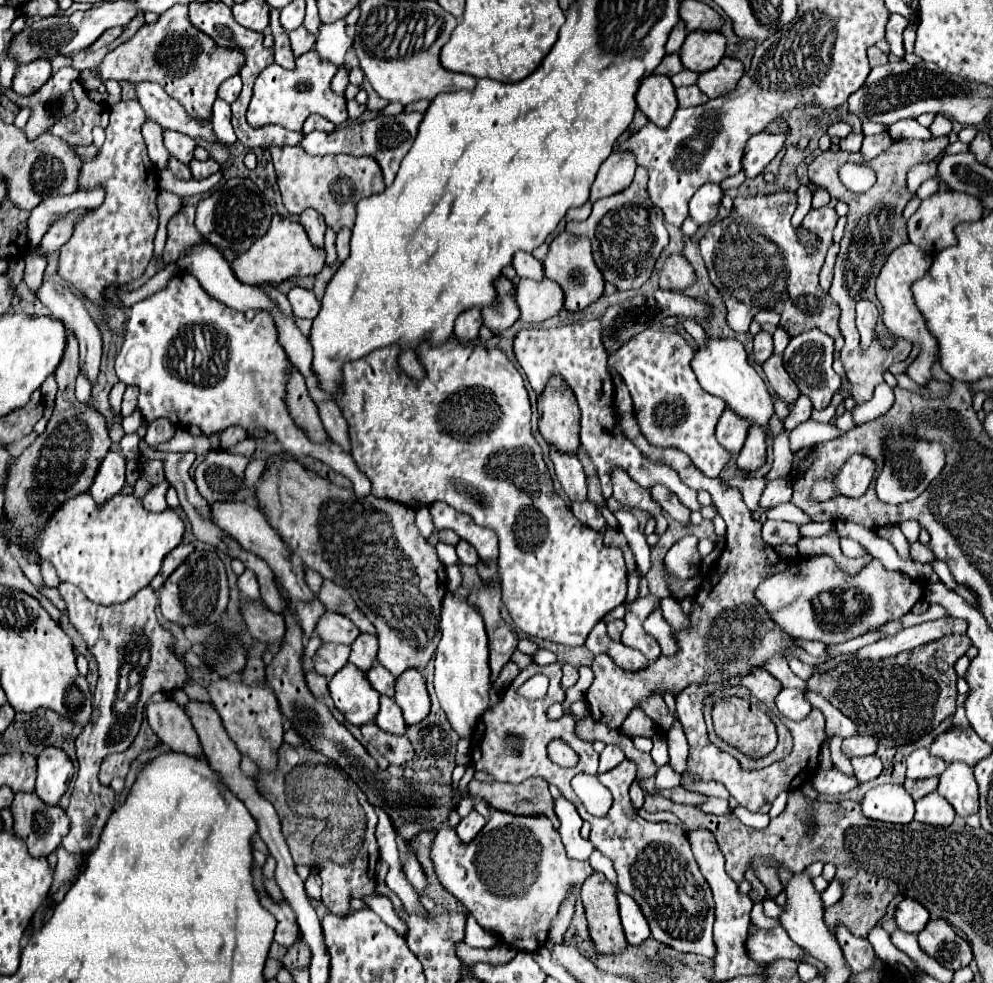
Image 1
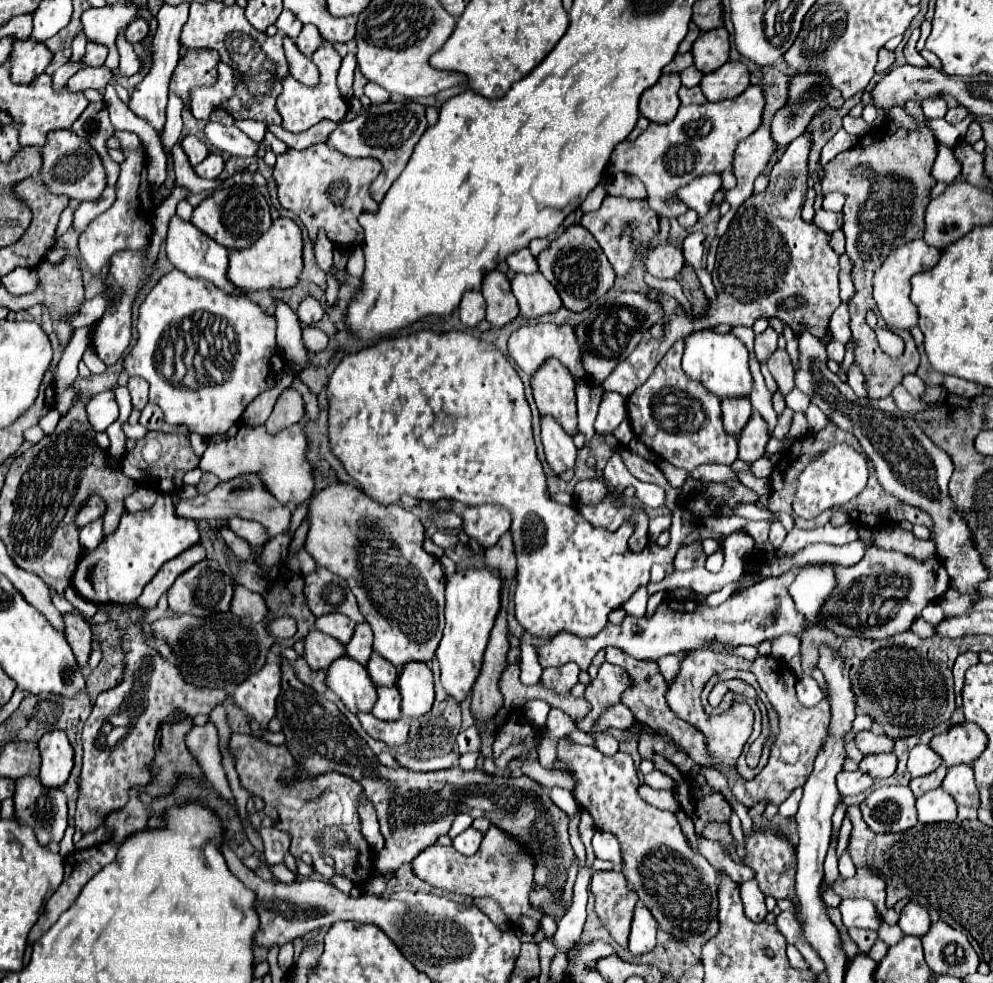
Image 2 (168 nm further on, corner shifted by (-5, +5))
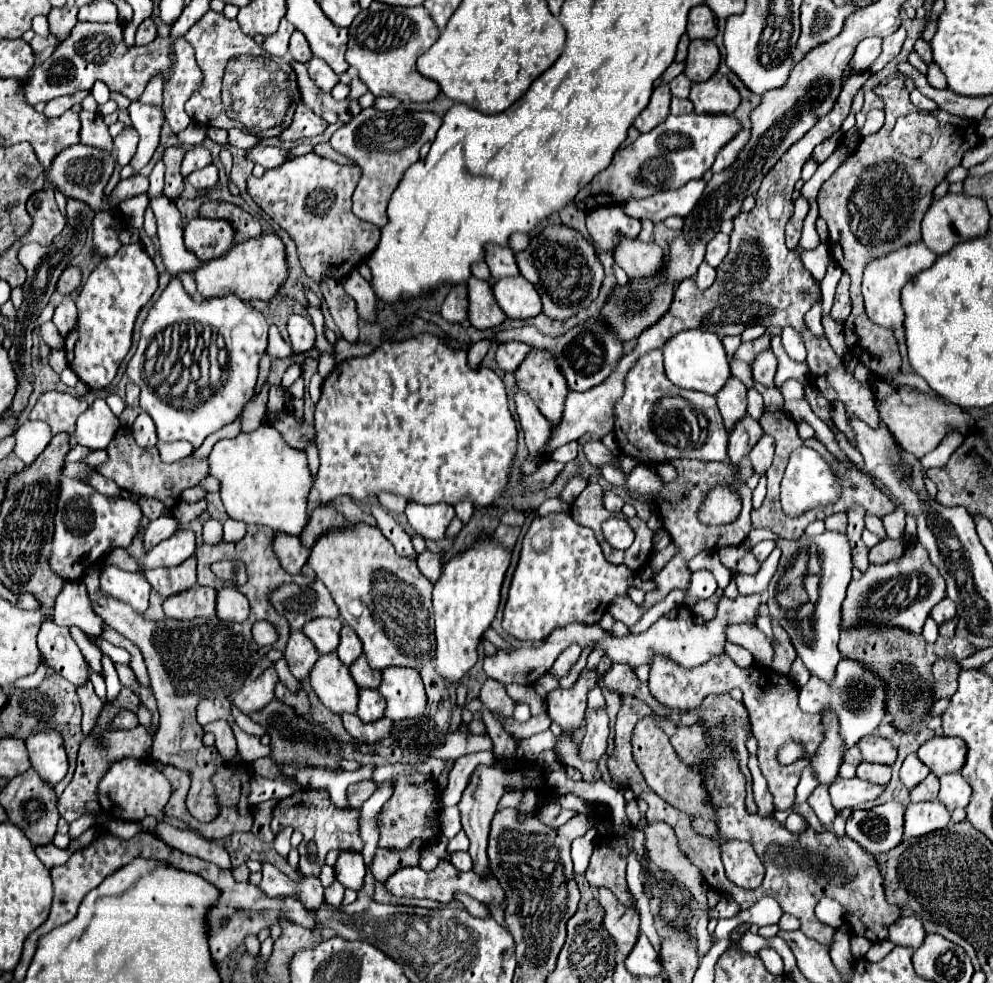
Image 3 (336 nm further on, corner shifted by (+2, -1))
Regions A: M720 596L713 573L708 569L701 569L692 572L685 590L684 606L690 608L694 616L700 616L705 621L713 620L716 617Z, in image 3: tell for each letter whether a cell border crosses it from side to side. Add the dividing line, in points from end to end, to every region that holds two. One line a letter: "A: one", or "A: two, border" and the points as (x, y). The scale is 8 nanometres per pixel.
A: two, border (718, 593), (716, 592), (709, 598), (698, 601), (691, 609)

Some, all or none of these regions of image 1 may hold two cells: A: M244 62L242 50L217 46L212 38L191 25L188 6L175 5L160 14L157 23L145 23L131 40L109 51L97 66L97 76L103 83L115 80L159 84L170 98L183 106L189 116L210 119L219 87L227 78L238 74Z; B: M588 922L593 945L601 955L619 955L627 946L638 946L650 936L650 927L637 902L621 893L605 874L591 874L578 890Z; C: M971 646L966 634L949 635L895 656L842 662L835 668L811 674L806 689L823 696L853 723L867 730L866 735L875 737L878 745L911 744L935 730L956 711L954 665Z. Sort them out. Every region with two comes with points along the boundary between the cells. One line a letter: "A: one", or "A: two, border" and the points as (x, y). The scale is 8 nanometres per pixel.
A: one
B: two, border (616, 888), (615, 894), (617, 896), (619, 919), (628, 945)
C: one

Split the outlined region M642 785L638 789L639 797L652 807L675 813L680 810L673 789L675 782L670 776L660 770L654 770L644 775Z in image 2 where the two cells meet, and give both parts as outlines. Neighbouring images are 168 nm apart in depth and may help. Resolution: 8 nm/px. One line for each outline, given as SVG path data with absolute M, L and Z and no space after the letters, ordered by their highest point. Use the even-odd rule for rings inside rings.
M654 770L647 775L644 775L643 783L646 783L649 787L652 787L656 790L670 790L673 791L675 787L675 782L670 776L665 775L660 770Z
M642 783L638 789L638 795L643 798L645 803L652 805L654 808L668 810L675 814L676 811L680 810L680 805L678 805L673 791L656 790L646 785L646 783Z

